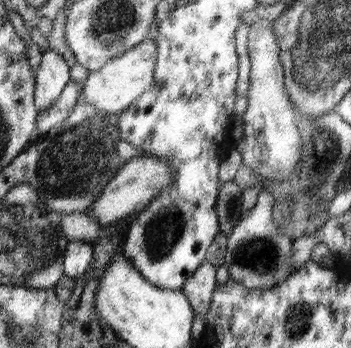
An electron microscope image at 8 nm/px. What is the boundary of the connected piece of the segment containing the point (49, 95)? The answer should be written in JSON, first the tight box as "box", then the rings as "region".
{"box":[36,49,71,112],"region":[[[48,49],[42,55],[36,76],[36,106],[41,112],[51,109],[60,100],[61,93],[71,81],[69,65],[59,53]]]}

